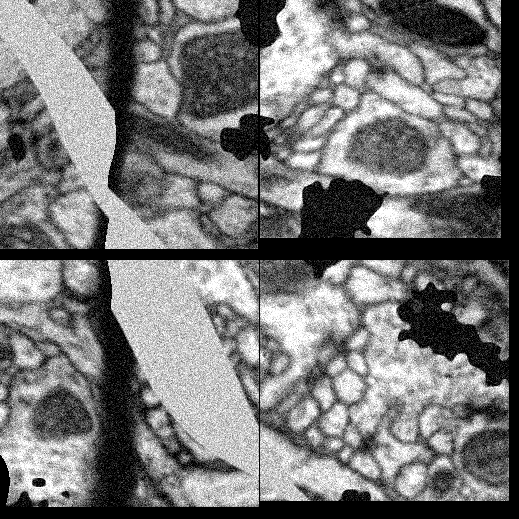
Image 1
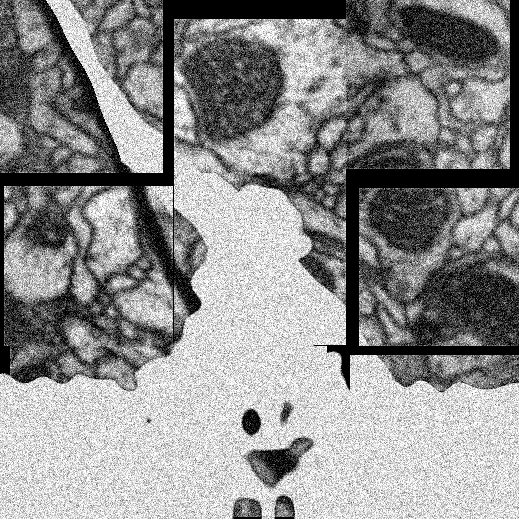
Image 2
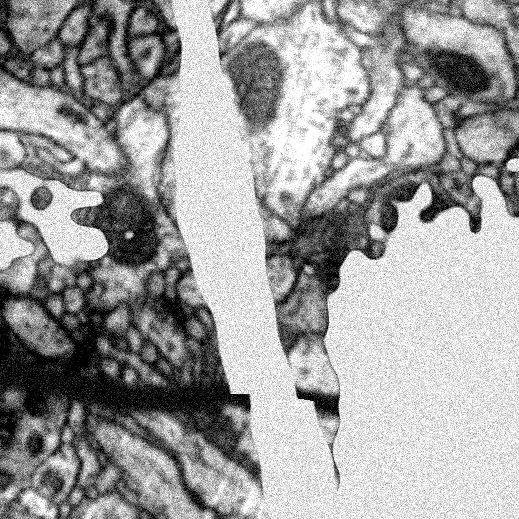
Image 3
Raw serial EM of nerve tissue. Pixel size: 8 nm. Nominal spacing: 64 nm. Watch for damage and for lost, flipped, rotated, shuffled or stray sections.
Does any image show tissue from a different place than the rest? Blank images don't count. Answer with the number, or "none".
none

